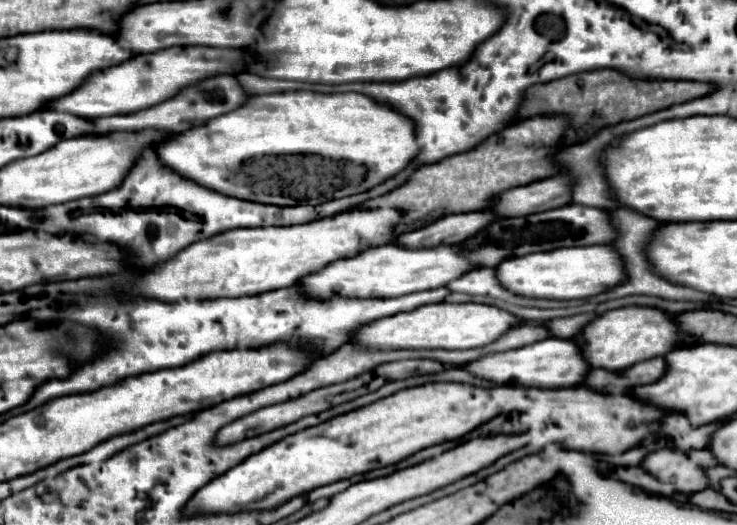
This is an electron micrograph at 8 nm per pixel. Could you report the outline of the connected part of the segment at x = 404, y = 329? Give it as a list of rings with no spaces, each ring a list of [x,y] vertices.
[[[435,303],[423,305],[411,313],[385,317],[361,327],[355,339],[371,349],[473,349],[497,341],[503,333],[521,325],[521,319],[509,311],[483,303]]]

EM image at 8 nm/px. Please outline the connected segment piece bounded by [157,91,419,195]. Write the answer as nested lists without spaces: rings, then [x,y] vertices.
[[[287,91],[253,95],[243,109],[235,109],[235,113],[225,113],[223,117],[211,119],[207,125],[183,131],[157,147],[157,155],[163,165],[225,195],[235,195],[239,191],[231,187],[229,177],[241,169],[247,155],[283,153],[315,153],[329,159],[361,163],[369,169],[361,189],[369,189],[403,171],[417,157],[419,141],[415,123],[407,115],[397,113],[393,107],[387,107],[363,93],[325,95],[315,91]]]

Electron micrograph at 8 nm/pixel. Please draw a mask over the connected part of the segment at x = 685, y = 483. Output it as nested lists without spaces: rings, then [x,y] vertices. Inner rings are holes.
[[[659,449],[653,451],[645,461],[643,467],[655,475],[663,483],[671,483],[677,491],[695,493],[709,487],[709,479],[705,469],[691,461],[679,449]]]

